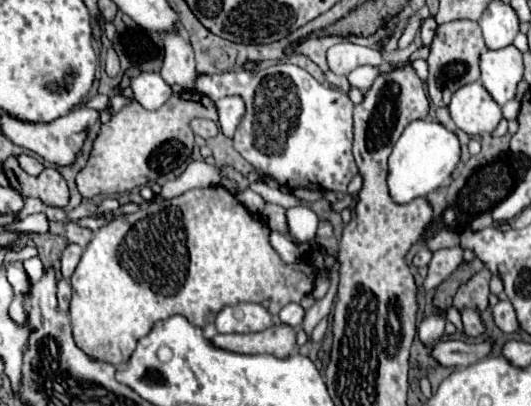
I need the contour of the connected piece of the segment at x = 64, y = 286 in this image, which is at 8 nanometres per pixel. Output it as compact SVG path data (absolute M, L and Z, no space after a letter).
M61 279L57 283L57 299L59 299L59 309L69 311L69 301L71 301L71 285L67 279Z

